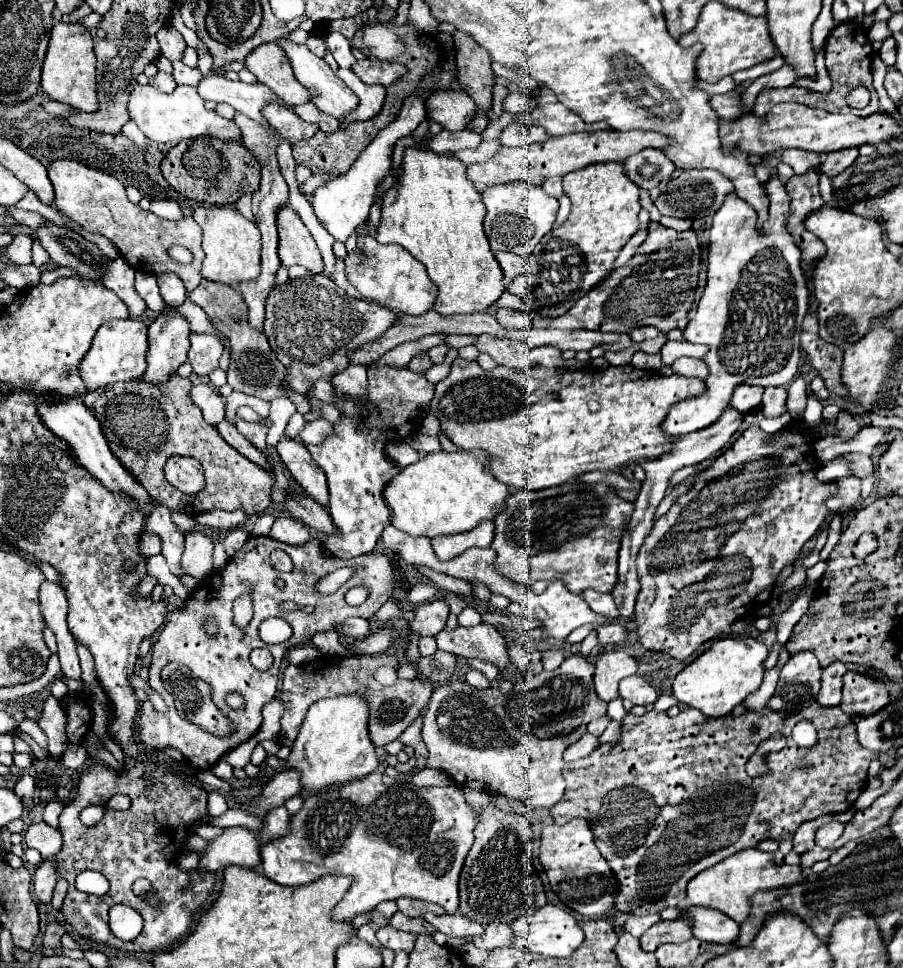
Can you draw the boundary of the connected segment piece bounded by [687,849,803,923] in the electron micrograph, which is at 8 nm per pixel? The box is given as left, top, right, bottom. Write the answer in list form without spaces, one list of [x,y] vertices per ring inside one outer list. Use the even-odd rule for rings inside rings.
[[[745,849],[745,851],[739,851],[739,853],[719,861],[711,869],[705,869],[699,875],[695,875],[687,885],[687,905],[717,909],[717,911],[729,915],[731,919],[735,919],[737,923],[743,923],[751,913],[751,897],[757,891],[797,885],[799,881],[803,881],[803,869],[799,865],[795,865],[795,867],[773,865],[771,855],[767,855],[763,851],[755,851],[755,849]]]

